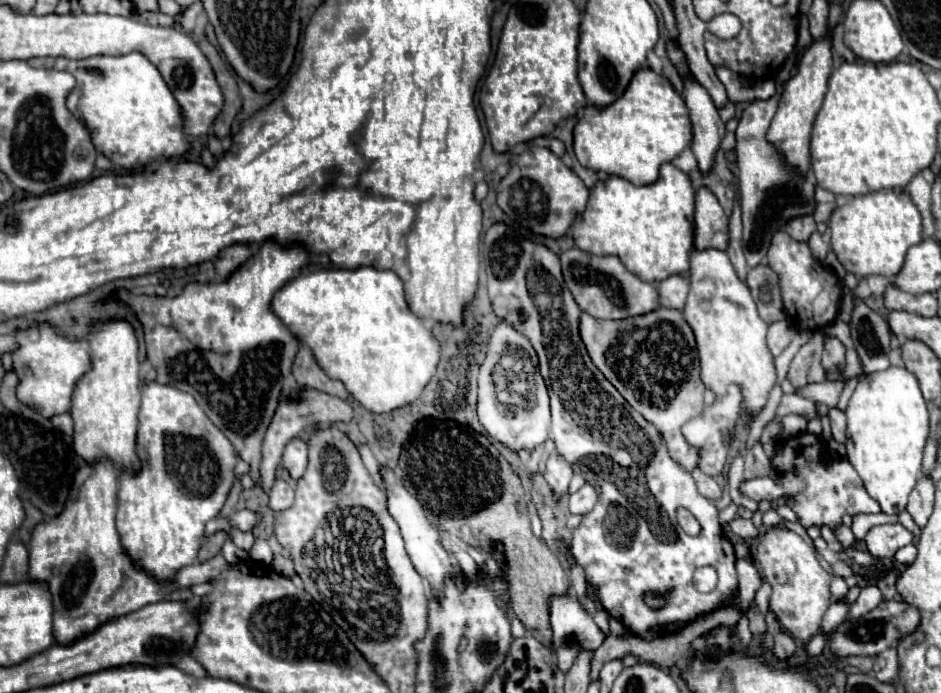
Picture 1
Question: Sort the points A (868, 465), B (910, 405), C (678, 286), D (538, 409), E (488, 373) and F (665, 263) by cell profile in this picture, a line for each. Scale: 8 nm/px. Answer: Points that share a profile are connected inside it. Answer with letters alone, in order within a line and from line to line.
A B
C
D E
F

